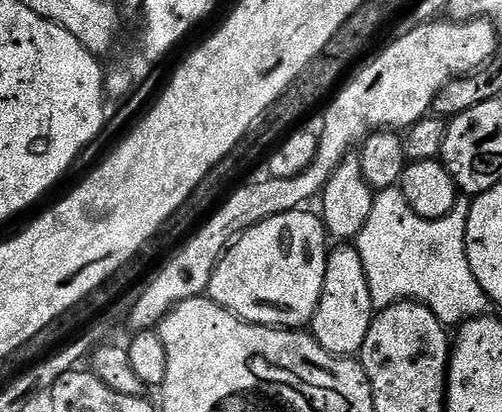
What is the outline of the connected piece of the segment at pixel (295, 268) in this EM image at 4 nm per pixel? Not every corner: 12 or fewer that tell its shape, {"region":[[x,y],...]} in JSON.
{"region":[[308,209],[224,252],[207,298],[261,327],[311,324],[330,236]]}

